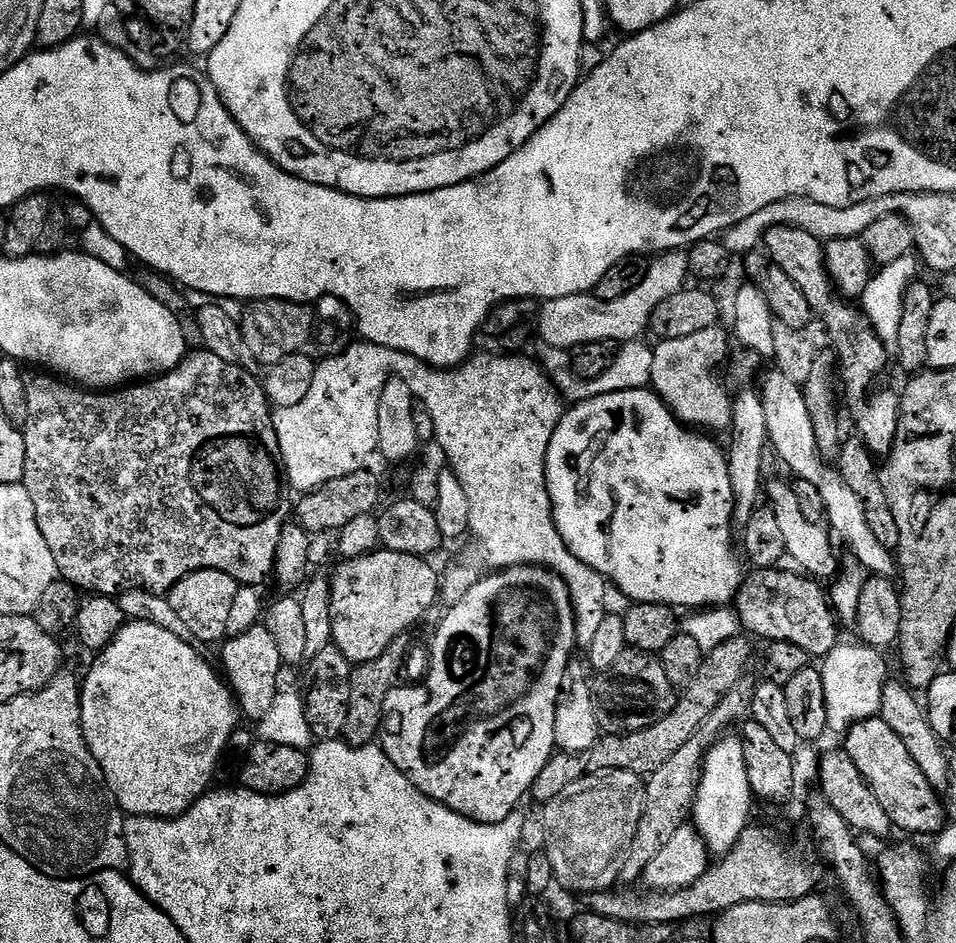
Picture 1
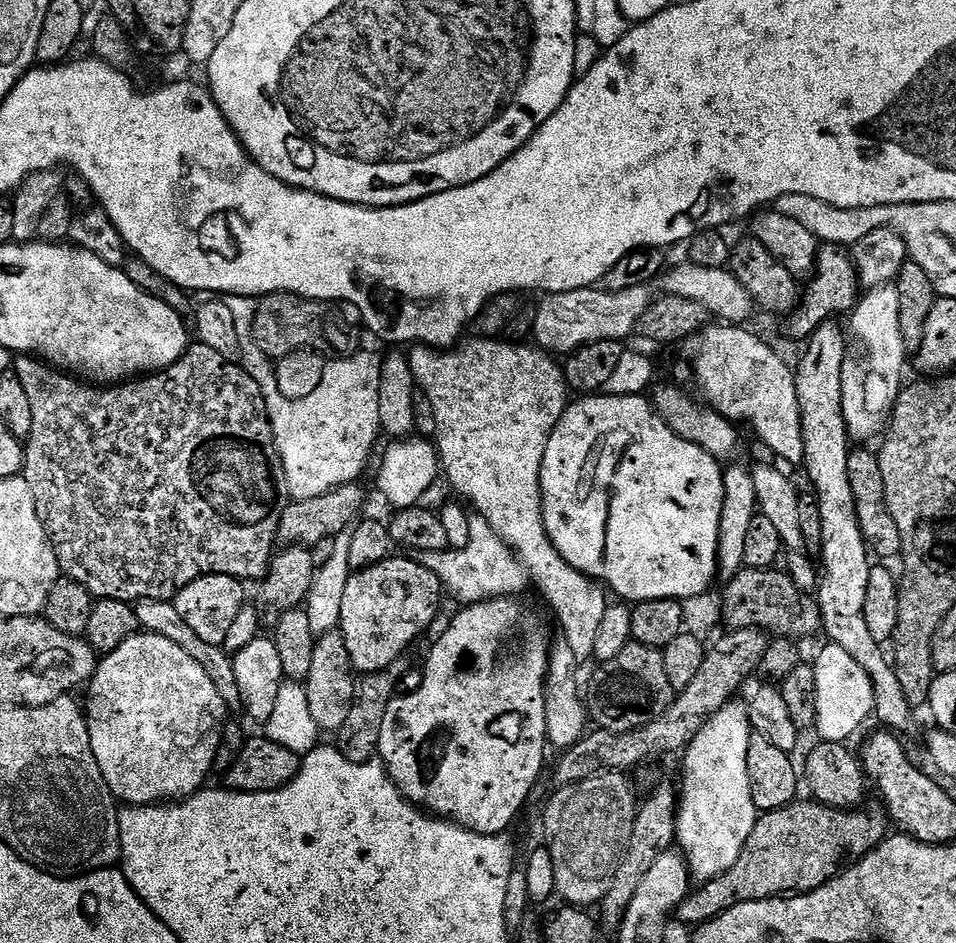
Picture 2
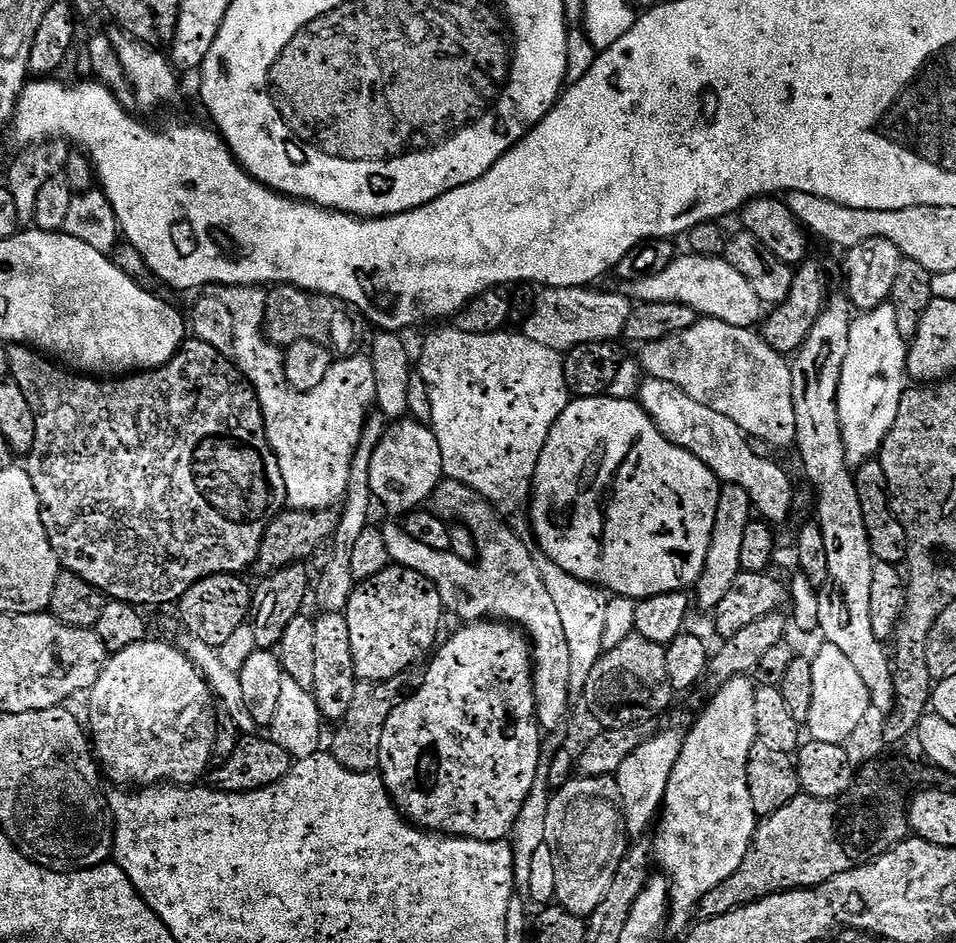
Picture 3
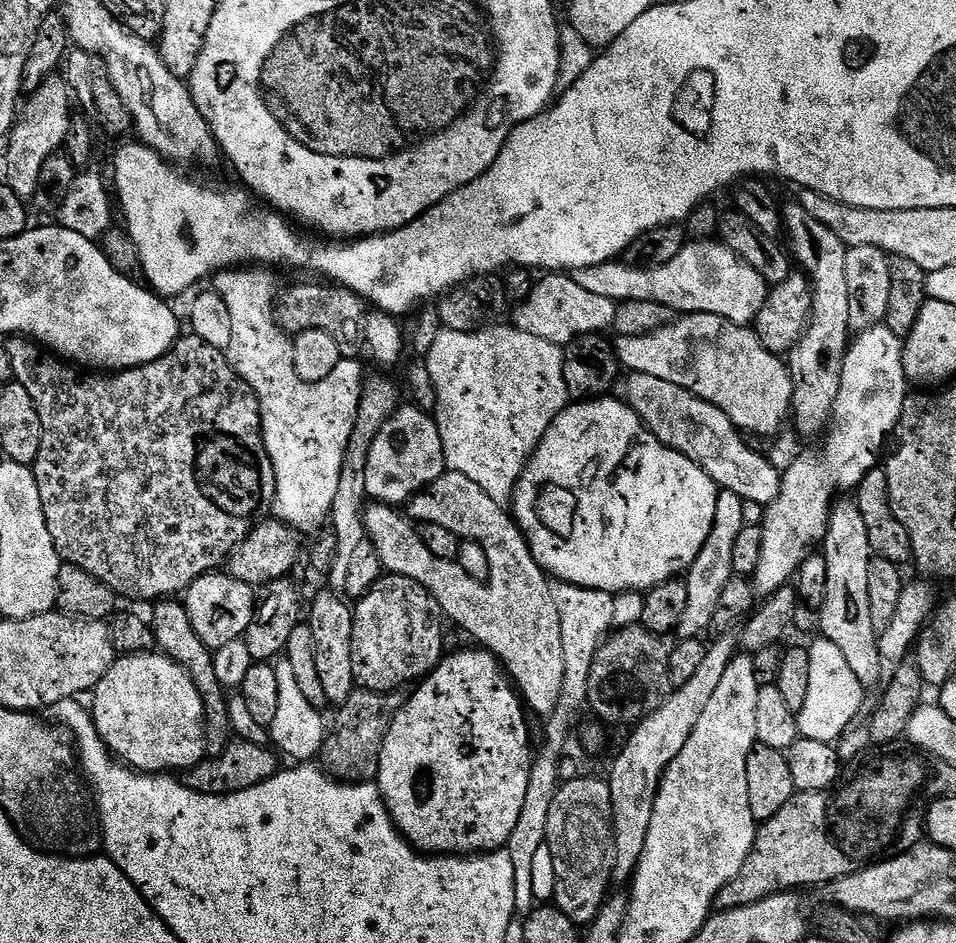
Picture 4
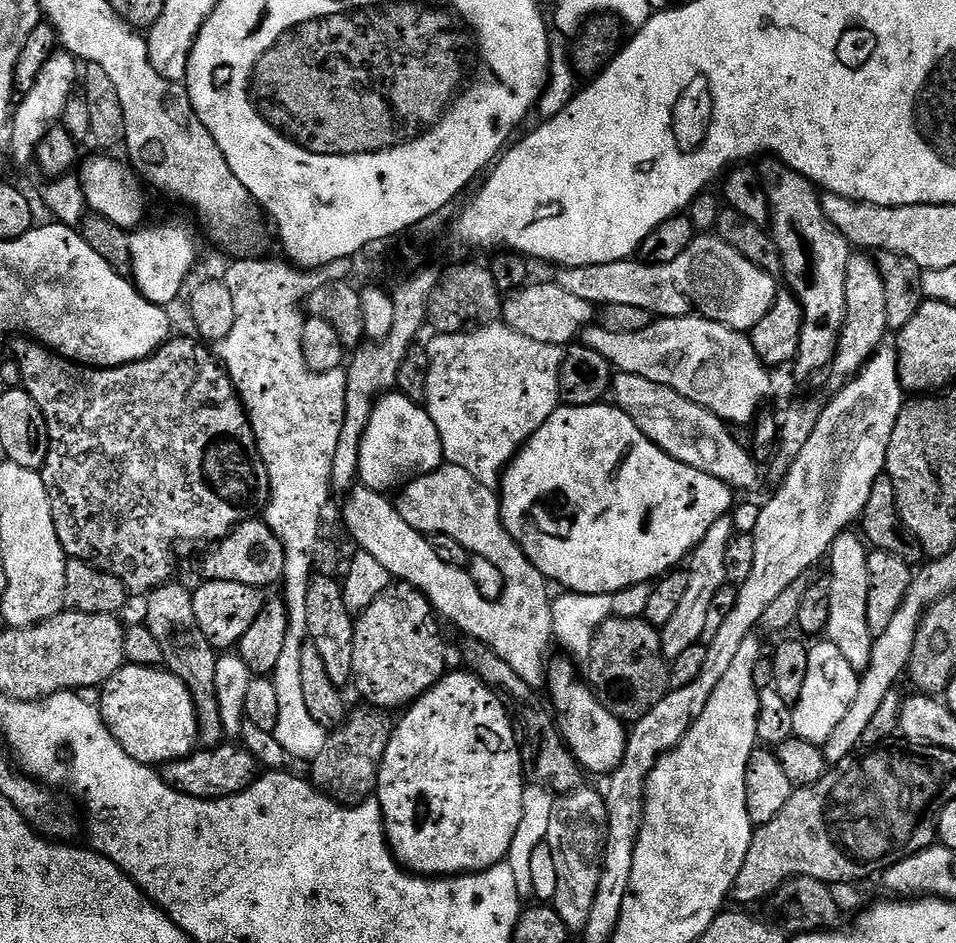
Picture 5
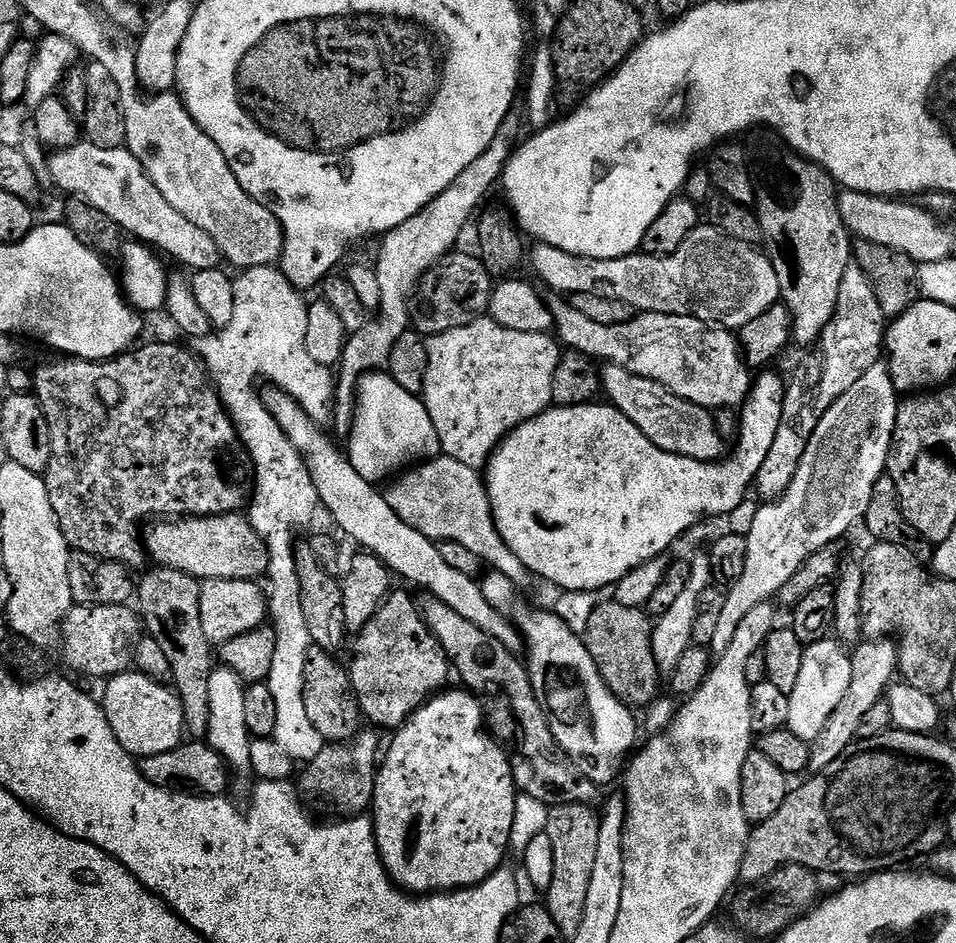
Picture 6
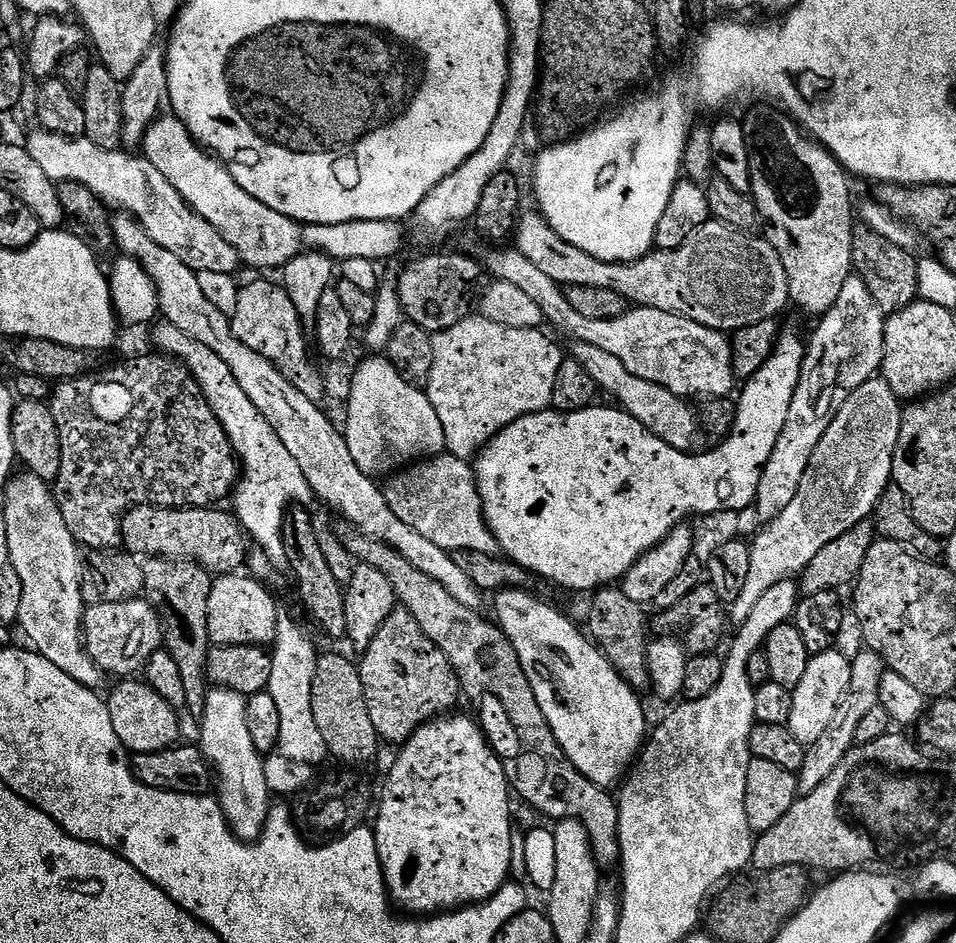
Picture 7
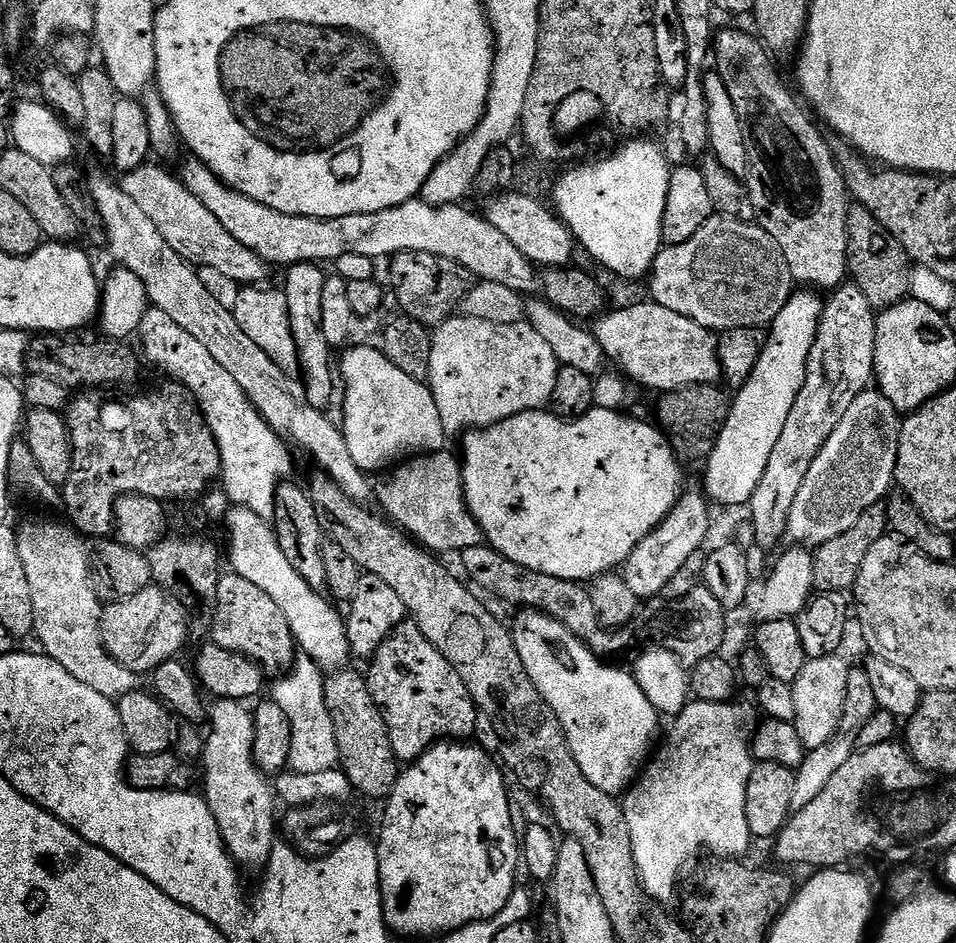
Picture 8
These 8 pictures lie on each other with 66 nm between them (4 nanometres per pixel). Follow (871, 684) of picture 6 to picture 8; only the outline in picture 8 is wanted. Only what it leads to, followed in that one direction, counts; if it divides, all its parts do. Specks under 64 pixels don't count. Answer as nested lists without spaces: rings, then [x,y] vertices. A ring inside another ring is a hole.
[[[853,667],[846,678],[846,702],[842,710],[840,728],[830,738],[830,742],[826,742],[826,746],[811,749],[805,755],[800,767],[795,769],[794,798],[790,802],[793,812],[802,810],[802,806],[814,802],[814,798],[818,798],[818,794],[822,794],[822,790],[826,790],[826,782],[830,782],[830,778],[834,778],[834,770],[838,770],[838,766],[842,766],[842,762],[851,758],[856,742],[855,733],[877,711],[874,690],[870,687],[870,680],[866,678],[863,667]]]

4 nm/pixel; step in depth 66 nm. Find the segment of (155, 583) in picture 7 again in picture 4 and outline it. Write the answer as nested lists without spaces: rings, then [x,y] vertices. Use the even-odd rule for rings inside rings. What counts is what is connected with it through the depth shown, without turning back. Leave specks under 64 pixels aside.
[[[165,598],[155,605],[156,613],[150,616],[152,633],[156,636],[156,648],[174,662],[178,662],[190,674],[194,686],[198,690],[200,700],[204,704],[204,754],[205,757],[217,756],[226,750],[228,743],[234,738],[230,714],[228,713],[229,697],[226,690],[218,682],[218,674],[214,674],[212,658],[213,649],[206,647],[202,638],[194,634],[194,626],[190,622],[188,612],[183,603],[176,598]]]

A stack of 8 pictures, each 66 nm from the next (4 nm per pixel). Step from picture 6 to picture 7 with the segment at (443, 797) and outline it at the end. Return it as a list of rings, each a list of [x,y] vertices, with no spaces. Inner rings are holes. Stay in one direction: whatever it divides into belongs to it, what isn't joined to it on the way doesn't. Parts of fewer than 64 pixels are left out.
[[[445,714],[435,720],[423,724],[411,738],[405,740],[388,777],[384,780],[384,789],[380,792],[380,809],[376,812],[376,859],[380,862],[380,871],[384,873],[384,887],[388,890],[391,903],[401,913],[415,914],[424,918],[429,914],[451,912],[457,908],[466,908],[470,904],[480,904],[488,900],[503,884],[509,883],[508,871],[512,868],[512,828],[514,829],[514,804],[508,801],[510,796],[510,776],[506,764],[496,757],[494,749],[488,745],[486,737],[480,733],[480,728],[468,716]]]

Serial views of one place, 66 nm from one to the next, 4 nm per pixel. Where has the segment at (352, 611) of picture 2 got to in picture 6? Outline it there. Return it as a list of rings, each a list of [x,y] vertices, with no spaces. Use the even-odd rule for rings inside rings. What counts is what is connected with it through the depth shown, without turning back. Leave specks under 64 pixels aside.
[[[399,590],[389,592],[382,607],[374,614],[374,618],[370,618],[370,622],[366,622],[366,626],[355,640],[356,653],[352,656],[352,664],[350,663],[352,691],[356,693],[361,713],[367,719],[369,716],[377,724],[373,724],[377,729],[399,729],[401,724],[407,722],[423,704],[427,704],[447,685],[444,683],[448,680],[448,672],[450,676],[450,661],[441,652],[440,643],[426,626],[418,600],[408,592],[399,592]]]

